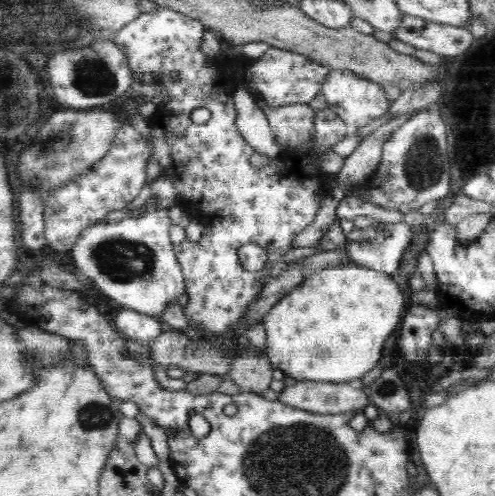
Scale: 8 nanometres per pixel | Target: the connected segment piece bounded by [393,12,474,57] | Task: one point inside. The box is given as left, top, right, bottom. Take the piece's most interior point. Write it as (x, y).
(444, 40)

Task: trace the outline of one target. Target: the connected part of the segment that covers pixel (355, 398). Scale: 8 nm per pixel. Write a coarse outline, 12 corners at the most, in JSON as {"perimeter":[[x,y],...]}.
{"perimeter":[[296,382],[275,402],[316,414],[362,411],[364,388]]}

